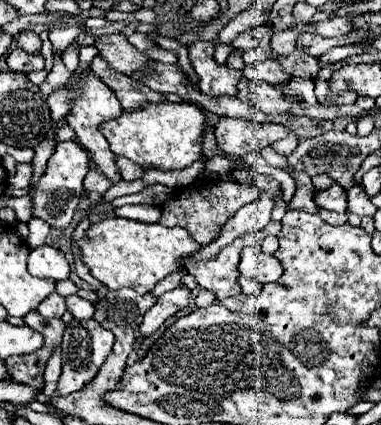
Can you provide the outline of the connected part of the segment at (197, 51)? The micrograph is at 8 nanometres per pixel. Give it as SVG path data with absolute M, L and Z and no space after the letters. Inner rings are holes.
M198 41L188 47L190 63L192 63L196 75L200 77L198 87L204 89L204 93L208 93L212 97L224 95L224 93L236 95L238 93L236 85L242 77L242 71L216 63L212 57L214 45L216 45L214 41Z

